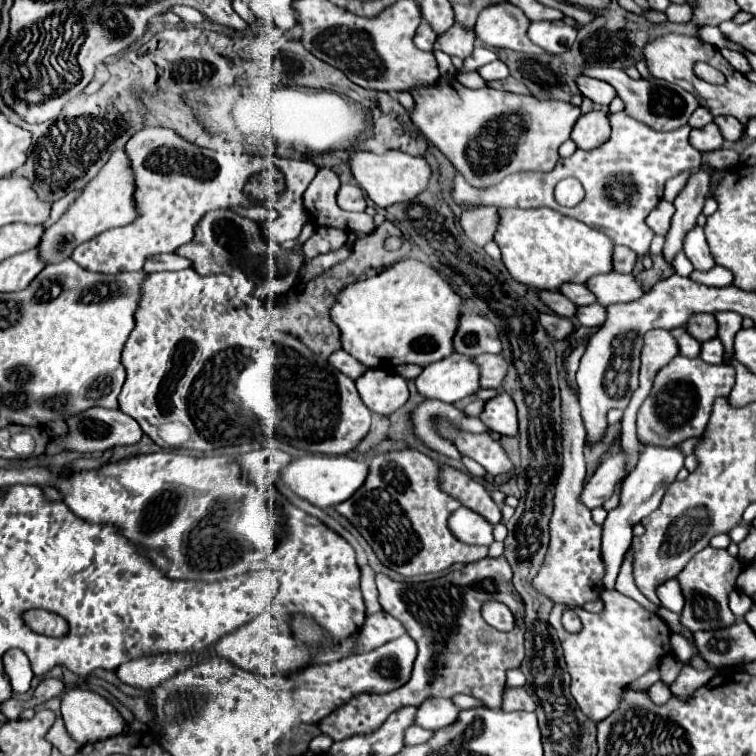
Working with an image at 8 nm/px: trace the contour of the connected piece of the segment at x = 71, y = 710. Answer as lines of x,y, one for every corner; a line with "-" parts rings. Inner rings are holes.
81,684
79,688
67,690
61,696
61,716
65,720
65,728
71,734
73,740
77,740
81,746
89,744
89,742
97,742
97,740
105,740
109,736
115,734
123,734
127,732
127,724
123,720
123,716
117,712
117,708
103,696
99,696
97,692
89,690
85,684

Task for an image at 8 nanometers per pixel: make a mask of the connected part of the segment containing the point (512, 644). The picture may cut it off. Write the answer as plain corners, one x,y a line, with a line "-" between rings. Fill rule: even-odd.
505,556
483,558
467,564
463,570
453,570
443,578
419,584
405,584
377,574
379,604
383,610
403,622
407,634
417,642
419,654
413,676
403,686
389,694
361,694
319,722
323,734
333,740
345,740
355,734
369,734
381,728
391,712
403,706
419,706
431,696
453,698
455,694
471,694
483,700
489,708
499,708
505,690
505,672
519,668
523,660
523,628
521,618
525,606
511,584
511,566
-
489,600
503,602
513,612
517,626
511,632
499,632
481,616
481,606

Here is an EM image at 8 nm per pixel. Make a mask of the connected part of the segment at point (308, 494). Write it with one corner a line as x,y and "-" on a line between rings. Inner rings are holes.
313,454
313,456
295,458
291,464
287,464
283,468
281,478
297,496
309,500
317,508
329,508
329,506
341,504
349,496
353,496
353,492
357,492
357,488
361,488
361,484
365,482
367,474
369,474
367,462
355,460
353,456
319,456
319,454

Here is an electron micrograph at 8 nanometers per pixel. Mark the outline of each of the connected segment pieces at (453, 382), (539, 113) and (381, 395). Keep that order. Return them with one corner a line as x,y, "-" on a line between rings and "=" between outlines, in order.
455,352
447,360
439,360
423,368
415,382
423,398
457,402
479,390
479,368
473,358
457,356
=
441,76
425,88
413,88
415,106
411,120
419,132
435,144
475,188
495,186
507,174
531,170
549,172
555,168
557,148
569,138
581,110
561,100
537,100
493,88
471,90
459,86
453,76
=
373,368
357,378
357,390
364,404
372,411
389,416
407,402
409,388
403,376

